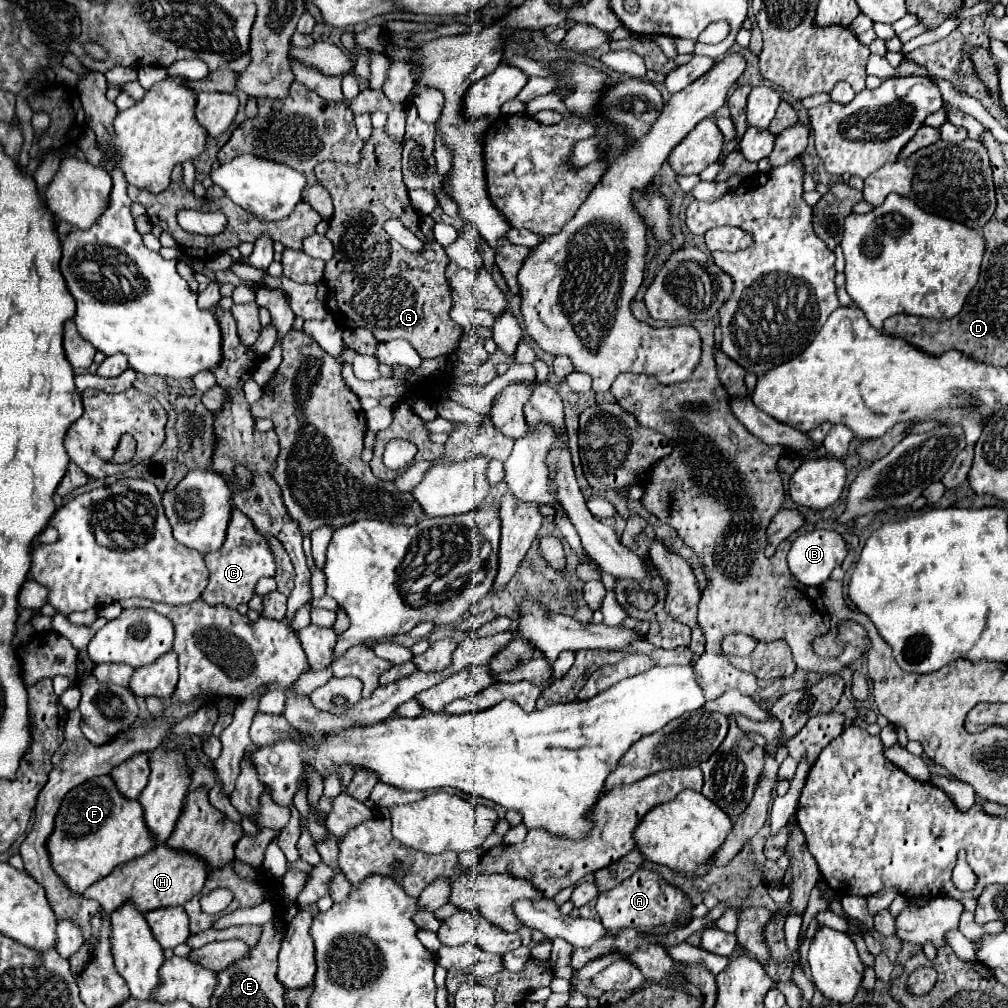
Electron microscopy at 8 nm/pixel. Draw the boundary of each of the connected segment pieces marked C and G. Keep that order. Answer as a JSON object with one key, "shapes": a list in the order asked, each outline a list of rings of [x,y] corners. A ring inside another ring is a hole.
{"shapes":[[[[233,508],[231,512],[231,522],[227,528],[227,538],[223,546],[215,552],[209,552],[205,556],[205,564],[211,576],[201,598],[207,604],[225,604],[229,608],[237,608],[239,604],[249,602],[255,596],[257,580],[263,576],[275,574],[275,560],[273,560],[273,552],[267,540],[261,534],[257,534],[253,522],[237,508]]],[[[373,130],[373,136],[367,140],[361,152],[359,164],[351,166],[341,162],[321,162],[315,168],[315,176],[319,184],[323,184],[323,188],[331,194],[335,206],[327,230],[327,238],[335,246],[335,256],[325,264],[323,272],[323,280],[329,288],[327,306],[335,320],[341,326],[361,326],[371,330],[377,342],[389,342],[393,338],[409,340],[423,358],[449,354],[457,346],[457,340],[463,332],[463,328],[449,318],[449,310],[453,306],[451,288],[445,278],[449,258],[443,252],[443,246],[427,238],[419,228],[419,216],[411,206],[407,188],[401,178],[401,144],[395,144],[385,134],[385,130]],[[389,218],[399,218],[417,238],[427,242],[427,248],[423,252],[407,252],[397,242],[389,242],[389,236],[383,230],[383,224]],[[401,260],[409,264],[407,272],[399,272],[397,266]]]]}

